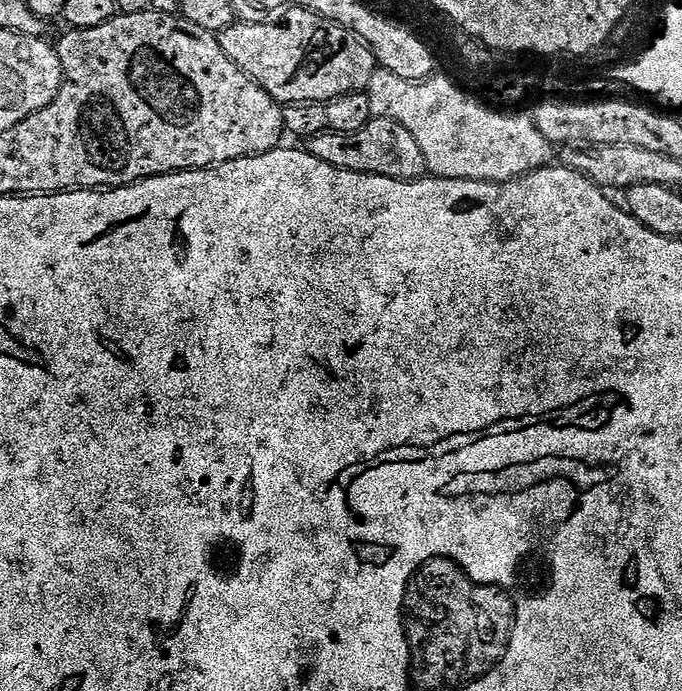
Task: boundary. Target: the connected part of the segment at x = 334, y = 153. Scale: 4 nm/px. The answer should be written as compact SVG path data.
M381 116L375 117L357 132L323 132L307 137L306 151L322 162L330 162L330 166L338 166L338 170L369 172L395 180L423 180L429 175L426 158L414 134L410 134L406 126Z

